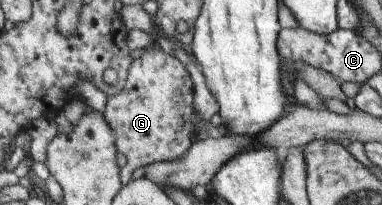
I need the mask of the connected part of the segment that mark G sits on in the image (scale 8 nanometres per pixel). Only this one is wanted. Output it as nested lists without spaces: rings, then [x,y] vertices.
[[[155,44],[145,49],[145,53],[130,64],[122,91],[107,96],[104,112],[116,136],[116,149],[127,158],[119,173],[122,186],[141,166],[182,159],[195,142],[194,83],[190,74],[179,59],[164,53]]]

